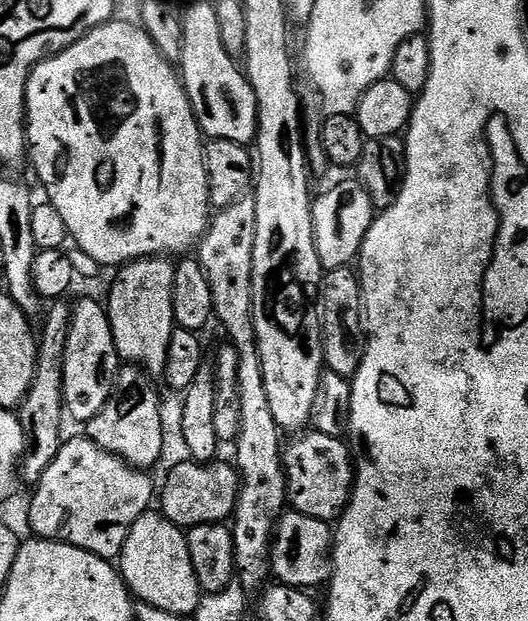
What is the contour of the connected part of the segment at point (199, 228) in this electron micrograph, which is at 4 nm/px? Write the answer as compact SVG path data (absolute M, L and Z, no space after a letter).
M109 21L83 35L78 42L66 50L50 55L36 66L28 78L26 89L26 126L28 128L27 158L32 159L32 167L44 186L47 202L58 209L62 221L66 221L71 242L79 250L90 253L94 261L105 268L119 268L121 265L135 263L138 259L153 257L183 256L197 246L207 235L210 220L214 214L210 197L208 170L204 164L205 136L202 134L198 121L194 117L194 109L188 100L188 90L184 88L181 76L164 54L154 45L151 37L145 33L143 26L132 23L116 23Z

